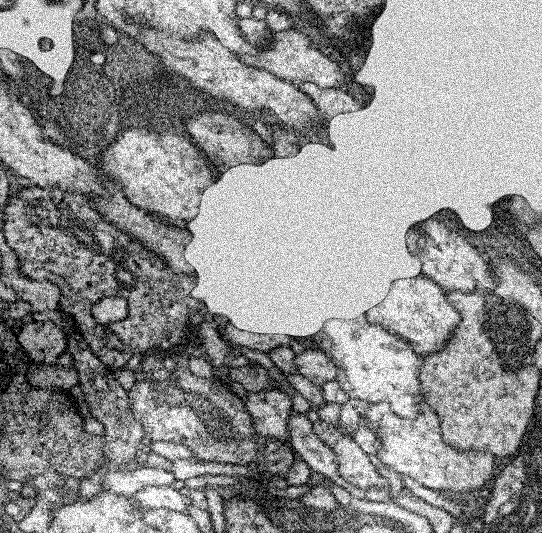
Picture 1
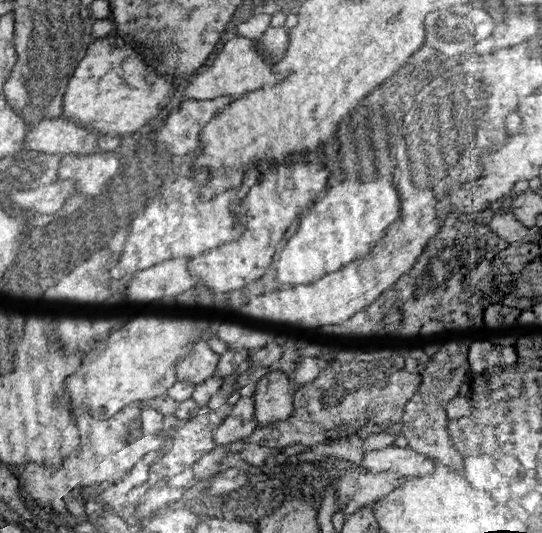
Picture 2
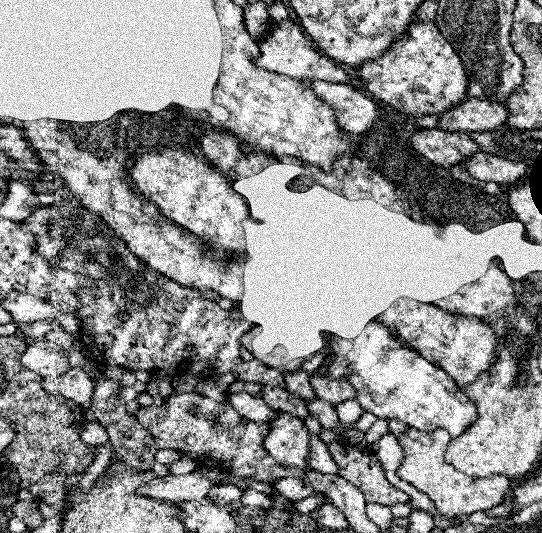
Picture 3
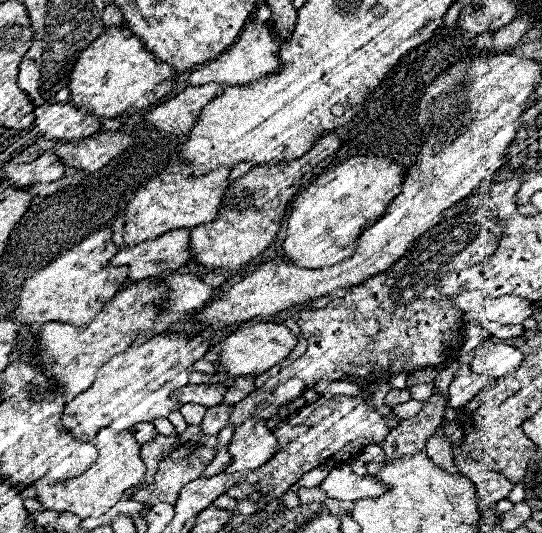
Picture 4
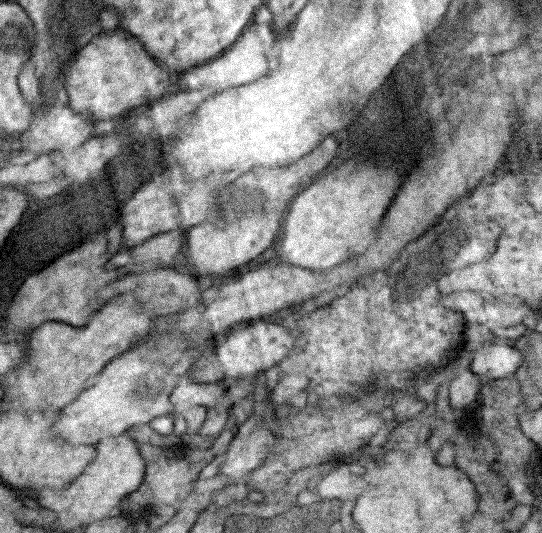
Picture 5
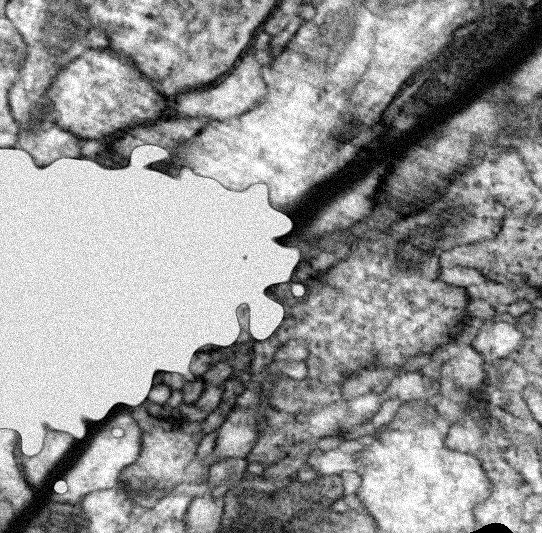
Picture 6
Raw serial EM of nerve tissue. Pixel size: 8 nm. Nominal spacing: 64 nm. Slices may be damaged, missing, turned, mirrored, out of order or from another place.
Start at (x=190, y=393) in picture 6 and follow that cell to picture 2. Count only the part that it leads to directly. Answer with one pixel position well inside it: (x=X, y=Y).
(x=183, y=391)

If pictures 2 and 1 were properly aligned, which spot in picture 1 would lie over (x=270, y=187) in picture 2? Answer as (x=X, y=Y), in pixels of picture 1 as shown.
(x=246, y=142)

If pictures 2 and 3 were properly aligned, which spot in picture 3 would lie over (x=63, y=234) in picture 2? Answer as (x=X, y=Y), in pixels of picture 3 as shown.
(x=463, y=198)

